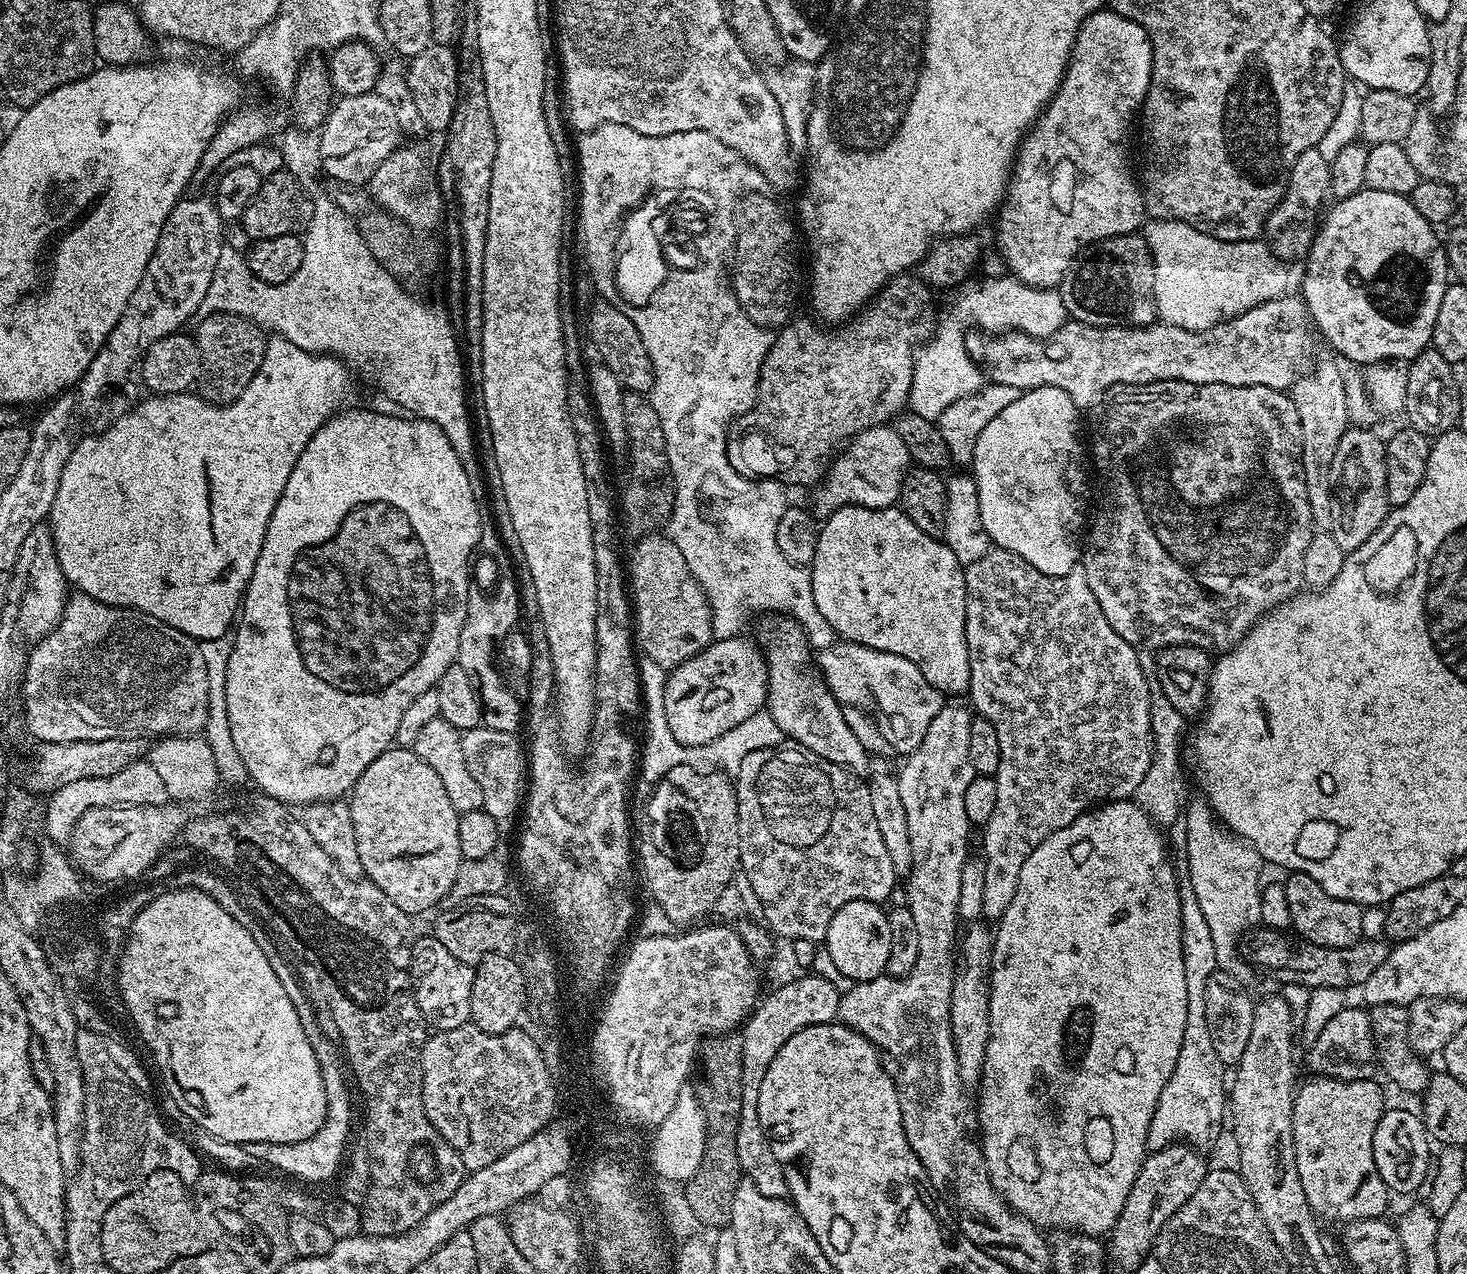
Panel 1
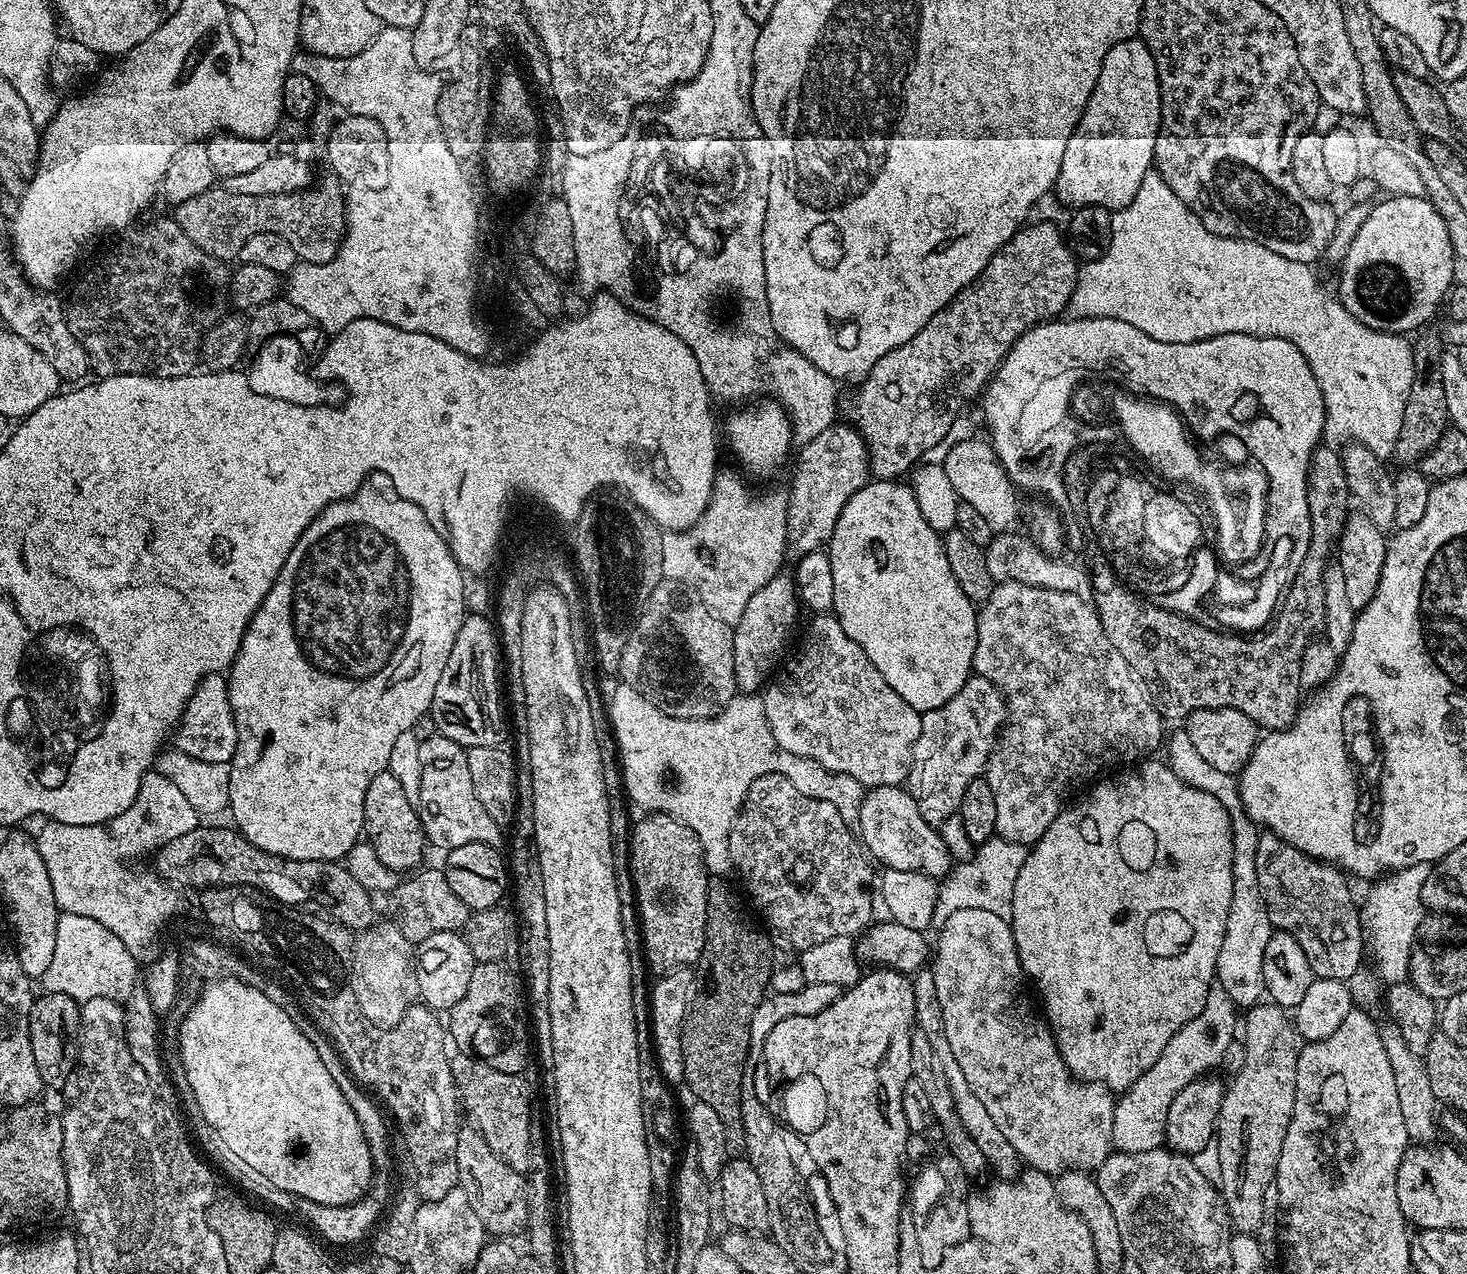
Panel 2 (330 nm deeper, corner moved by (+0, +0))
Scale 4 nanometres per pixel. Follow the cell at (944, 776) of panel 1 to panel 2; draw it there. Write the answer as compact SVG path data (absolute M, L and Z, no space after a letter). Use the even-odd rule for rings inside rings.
M973 674L950 702L921 715L906 791L914 798L918 814L922 814L928 824L939 826L951 815L959 813L966 786L985 775L1007 714L1004 696L994 682Z

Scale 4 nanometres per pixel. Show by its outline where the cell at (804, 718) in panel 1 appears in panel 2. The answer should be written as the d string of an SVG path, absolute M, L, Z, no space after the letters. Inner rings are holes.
M882 786L865 791L858 836L867 855L873 861L881 860L885 869L916 871L929 877L943 878L954 867L952 856L939 831L928 824L922 814L918 814L914 798L900 786Z

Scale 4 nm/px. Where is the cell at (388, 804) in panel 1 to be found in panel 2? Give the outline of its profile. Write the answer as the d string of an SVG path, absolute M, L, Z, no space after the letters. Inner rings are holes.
M385 770L378 774L374 782L366 786L363 835L367 843L374 846L374 854L378 854L378 858L382 858L382 862L386 862L386 866L390 866L390 870L395 872L404 874L415 869L415 864L424 856L426 837L417 805L410 798L406 798L402 782L398 782L398 778L394 778L390 771Z

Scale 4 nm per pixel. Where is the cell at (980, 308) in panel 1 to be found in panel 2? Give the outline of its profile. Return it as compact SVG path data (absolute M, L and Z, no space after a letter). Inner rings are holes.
M1149 170L1146 174L1146 178L1142 178L1142 186L1138 186L1138 194L1134 194L1134 202L1130 202L1130 206L1116 210L1112 212L1112 237L1110 238L1110 246L1106 250L1106 254L1102 258L1097 260L1087 261L1076 273L1076 285L1074 286L1074 294L1070 298L1067 306L1069 313L1075 314L1077 317L1083 318L1085 316L1101 316L1102 318L1118 318L1118 322L1130 322L1130 326L1134 326L1134 330L1142 330L1142 334L1150 334L1150 338L1158 338L1158 342L1198 342L1199 340L1205 340L1211 336L1221 336L1222 334L1246 334L1247 336L1277 336L1283 340L1288 340L1294 346L1298 346L1300 353L1306 358L1306 362L1310 366L1310 370L1314 374L1316 381L1320 383L1320 389L1322 390L1322 398L1324 399L1324 411L1326 413L1324 418L1324 435L1323 439L1328 442L1336 442L1332 440L1344 440L1343 442L1352 441L1362 446L1369 448L1372 453L1381 458L1391 457L1396 450L1396 439L1398 438L1398 430L1402 426L1402 410L1406 410L1406 398L1410 394L1411 383L1416 378L1415 368L1415 354L1413 352L1413 345L1404 341L1407 340L1403 335L1394 332L1379 332L1374 330L1370 326L1366 326L1362 322L1358 322L1354 318L1354 314L1350 314L1350 310L1346 310L1344 305L1340 303L1339 299L1335 295L1332 296L1328 292L1323 292L1320 289L1320 284L1316 281L1313 265L1303 264L1302 262L1294 262L1290 258L1282 258L1282 254L1274 254L1274 250L1266 250L1266 246L1262 246L1258 242L1250 242L1249 240L1235 240L1229 236L1219 236L1214 234L1210 230L1206 230L1206 226L1202 226L1202 222L1198 222L1198 218L1193 212L1189 210L1181 200L1174 194L1174 190L1170 190L1170 186L1166 186L1166 182L1155 170Z

